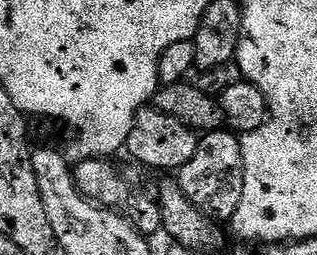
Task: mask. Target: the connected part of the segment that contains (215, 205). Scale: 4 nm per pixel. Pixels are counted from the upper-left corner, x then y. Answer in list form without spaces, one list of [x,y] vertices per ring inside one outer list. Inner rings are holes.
[[[228,129],[201,134],[194,157],[190,157],[190,161],[186,161],[186,165],[182,165],[178,172],[178,182],[185,197],[199,211],[216,221],[232,220],[238,209],[238,201],[242,201],[244,166],[240,141],[241,136]]]

